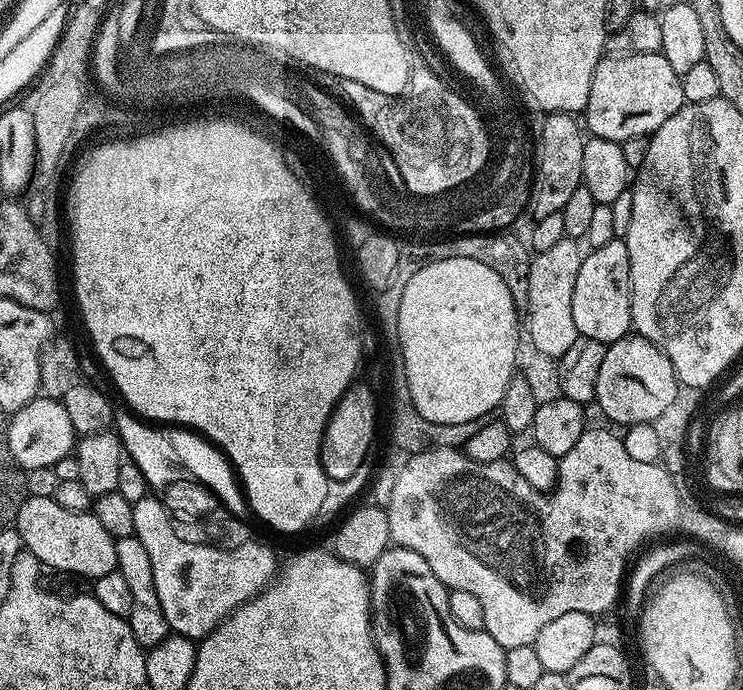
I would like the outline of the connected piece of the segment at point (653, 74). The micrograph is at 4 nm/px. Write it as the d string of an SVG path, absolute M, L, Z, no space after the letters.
M659 52L654 54L612 54L602 58L590 82L590 98L582 113L591 135L624 141L639 136L651 137L686 101L680 75Z

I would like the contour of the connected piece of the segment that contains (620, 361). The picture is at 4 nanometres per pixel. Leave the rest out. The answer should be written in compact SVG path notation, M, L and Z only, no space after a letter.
M629 334L605 347L594 404L606 419L616 424L652 424L674 401L680 386L667 354L645 336Z

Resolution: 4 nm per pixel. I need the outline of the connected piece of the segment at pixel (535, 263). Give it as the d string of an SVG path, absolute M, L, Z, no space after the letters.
M564 236L550 250L542 250L531 257L529 292L526 307L526 340L537 350L559 358L574 346L580 332L574 326L574 282L582 266L585 253L580 252L579 239Z

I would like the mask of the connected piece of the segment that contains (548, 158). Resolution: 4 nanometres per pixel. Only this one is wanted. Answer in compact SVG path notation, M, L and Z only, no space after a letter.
M549 112L543 118L545 120L540 124L540 140L538 136L538 147L534 152L532 192L520 215L520 220L527 221L526 224L530 226L542 222L542 218L549 214L563 212L567 200L574 195L574 190L582 186L582 150L586 132L581 121L571 112Z

